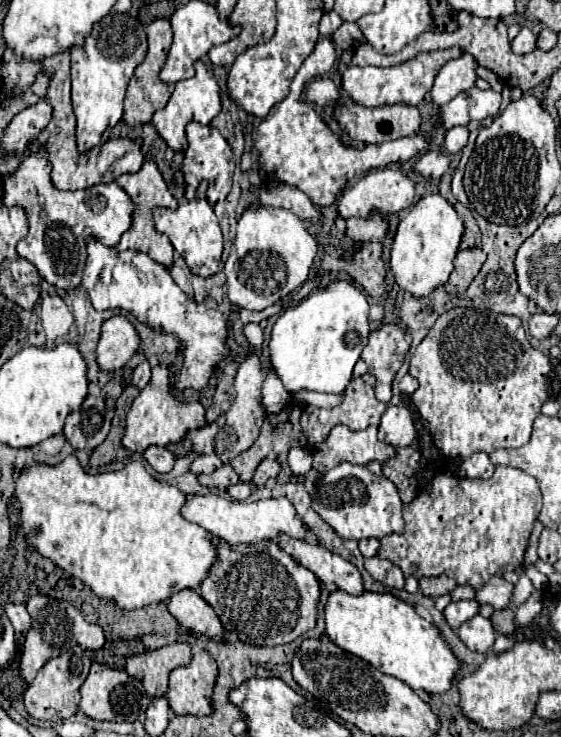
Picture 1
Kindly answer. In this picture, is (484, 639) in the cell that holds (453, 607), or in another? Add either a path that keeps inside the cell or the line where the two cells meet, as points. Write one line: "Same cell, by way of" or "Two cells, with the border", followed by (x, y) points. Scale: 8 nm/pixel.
Two cells, with the border (457, 631), (464, 622), (467, 622), (479, 613)

